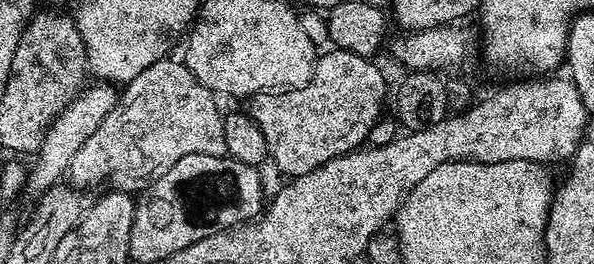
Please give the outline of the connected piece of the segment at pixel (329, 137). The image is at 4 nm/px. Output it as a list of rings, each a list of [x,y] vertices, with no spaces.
[[[330,51],[316,59],[311,83],[304,88],[293,88],[290,92],[262,92],[250,97],[249,114],[261,128],[261,134],[265,134],[270,163],[275,163],[284,172],[284,177],[304,176],[333,158],[356,151],[366,141],[374,124],[384,115],[383,103],[386,100],[388,103],[389,92],[387,96],[387,80],[375,65],[376,61],[348,52]]]

